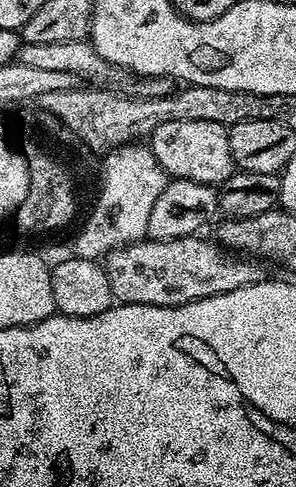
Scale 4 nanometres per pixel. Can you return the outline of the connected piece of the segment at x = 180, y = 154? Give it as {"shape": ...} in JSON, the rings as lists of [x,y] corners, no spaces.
{"shape":[[[162,122],[150,137],[154,158],[169,177],[221,186],[234,173],[228,128],[218,122]]]}

